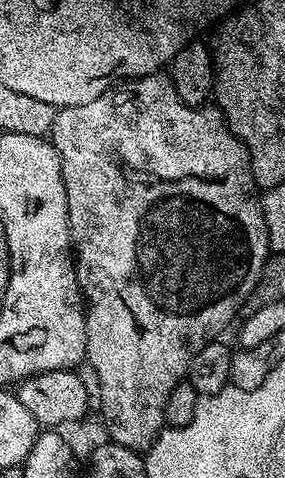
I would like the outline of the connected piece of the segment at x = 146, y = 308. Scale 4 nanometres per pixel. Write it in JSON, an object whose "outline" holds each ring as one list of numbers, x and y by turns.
{"outline":[[156,72,144,78,120,81,89,104,64,106,56,109,49,141,61,160,61,176,65,180,67,223,71,229,75,279,85,299,87,315,87,356,100,378,97,402,103,405,103,422,107,425,106,437,130,450,146,451,165,426,165,404,169,392,188,377,191,362,235,318,238,310,246,307,248,298,257,288,261,272,269,257,269,231,263,215,263,204,251,171,251,157,243,142,227,127,222,114,214,105,190,106,177,96,170,77]]}

